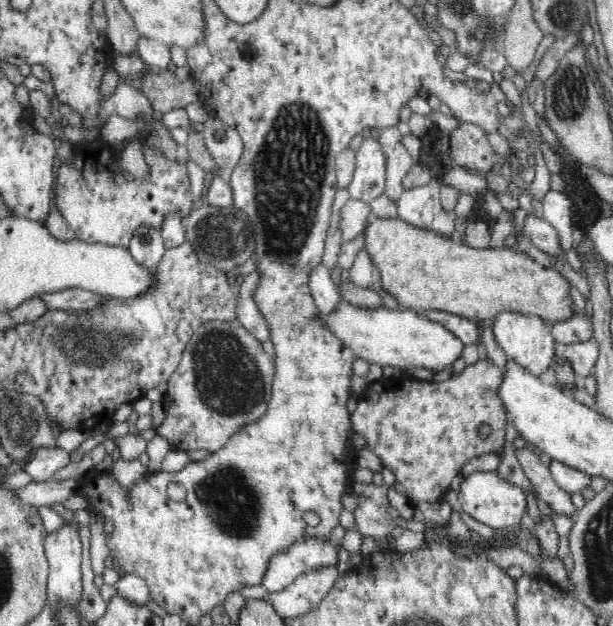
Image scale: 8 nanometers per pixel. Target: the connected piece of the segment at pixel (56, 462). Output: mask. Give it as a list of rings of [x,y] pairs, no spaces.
[[[39,448],[37,455],[33,457],[33,460],[25,465],[25,472],[33,478],[32,481],[42,482],[52,479],[52,476],[56,471],[66,468],[72,463],[72,456],[66,450],[60,448]]]

